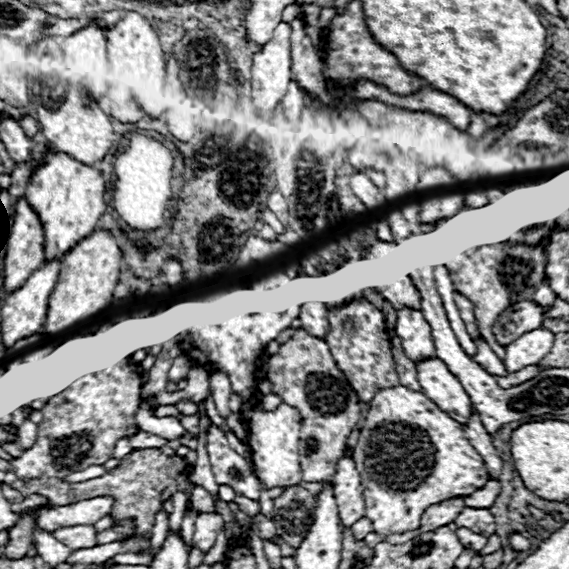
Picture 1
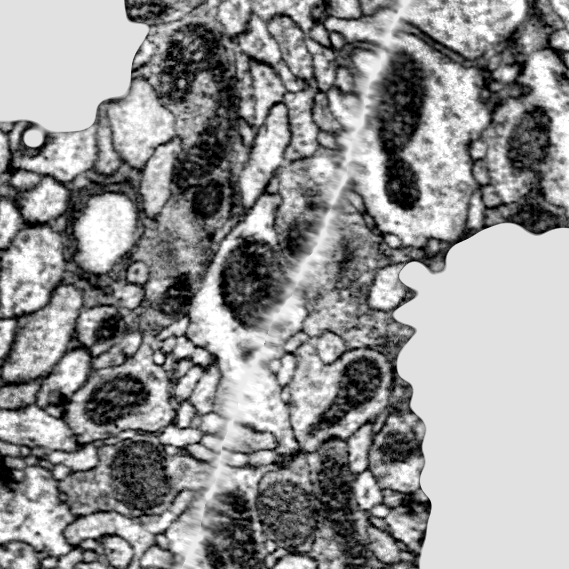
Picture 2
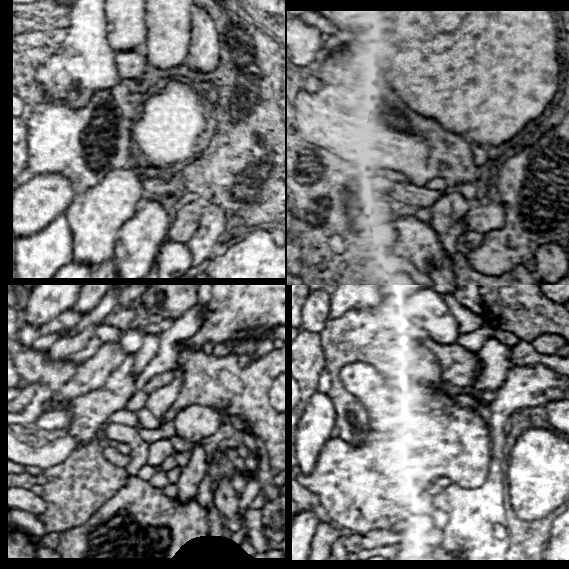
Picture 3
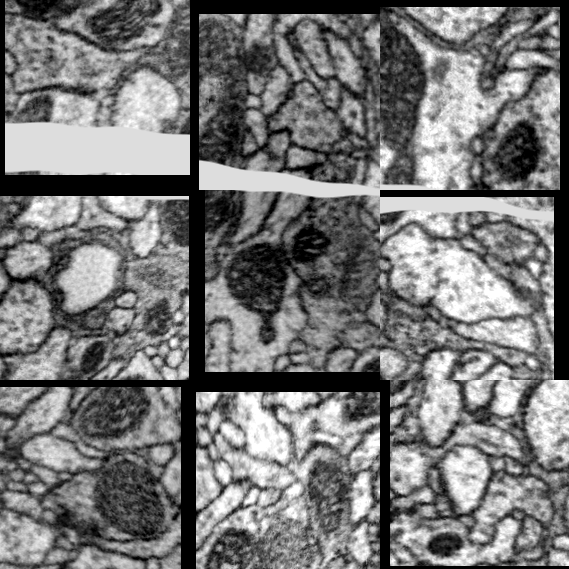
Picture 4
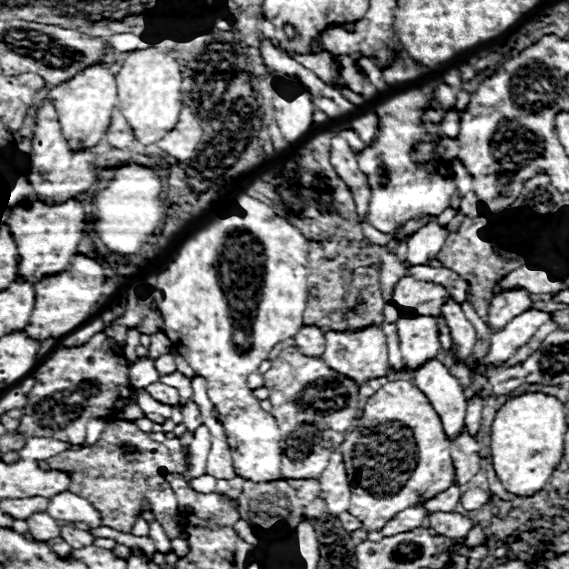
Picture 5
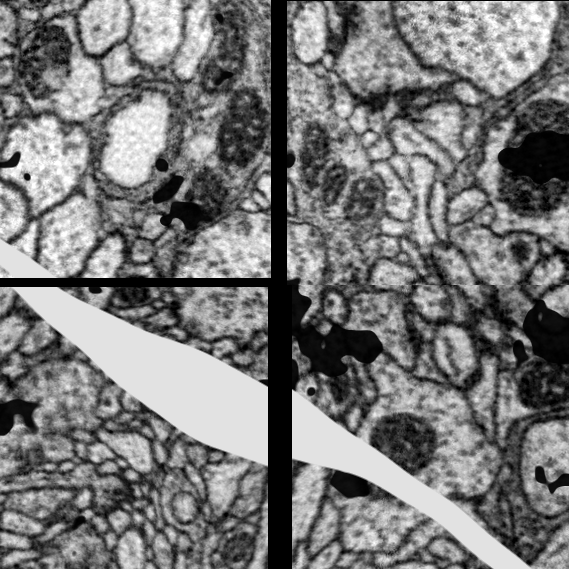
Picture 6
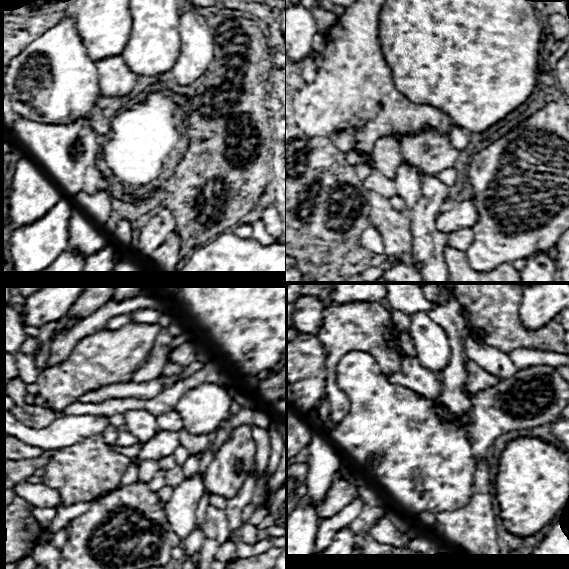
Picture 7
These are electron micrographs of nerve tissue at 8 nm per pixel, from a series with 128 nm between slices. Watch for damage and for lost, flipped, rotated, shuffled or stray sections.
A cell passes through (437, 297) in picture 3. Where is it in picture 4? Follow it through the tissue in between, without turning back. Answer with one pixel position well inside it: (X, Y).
(467, 470)

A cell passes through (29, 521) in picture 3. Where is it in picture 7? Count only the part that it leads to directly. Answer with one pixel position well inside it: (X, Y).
(44, 515)

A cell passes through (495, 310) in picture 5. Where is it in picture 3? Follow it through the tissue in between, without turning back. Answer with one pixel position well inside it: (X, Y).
(553, 262)

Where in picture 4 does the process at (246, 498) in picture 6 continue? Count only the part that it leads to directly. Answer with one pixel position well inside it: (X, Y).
(372, 396)

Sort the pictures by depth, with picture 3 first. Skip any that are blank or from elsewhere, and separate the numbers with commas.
3, 7, 6, 1, 5, 2, 4

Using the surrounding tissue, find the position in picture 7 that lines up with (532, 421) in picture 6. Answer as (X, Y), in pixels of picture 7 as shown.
(508, 430)

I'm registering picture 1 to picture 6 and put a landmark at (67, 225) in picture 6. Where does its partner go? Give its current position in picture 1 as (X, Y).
(94, 251)

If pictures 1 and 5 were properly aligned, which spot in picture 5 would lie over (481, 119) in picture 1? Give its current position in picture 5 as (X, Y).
(466, 84)

